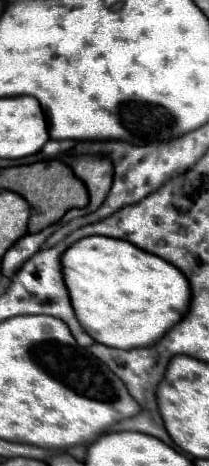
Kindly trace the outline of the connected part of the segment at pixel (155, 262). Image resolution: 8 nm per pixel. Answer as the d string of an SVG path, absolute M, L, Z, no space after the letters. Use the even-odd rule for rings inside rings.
M84 237L62 255L62 273L82 327L102 345L128 349L158 343L188 313L192 287L172 263L112 237Z

